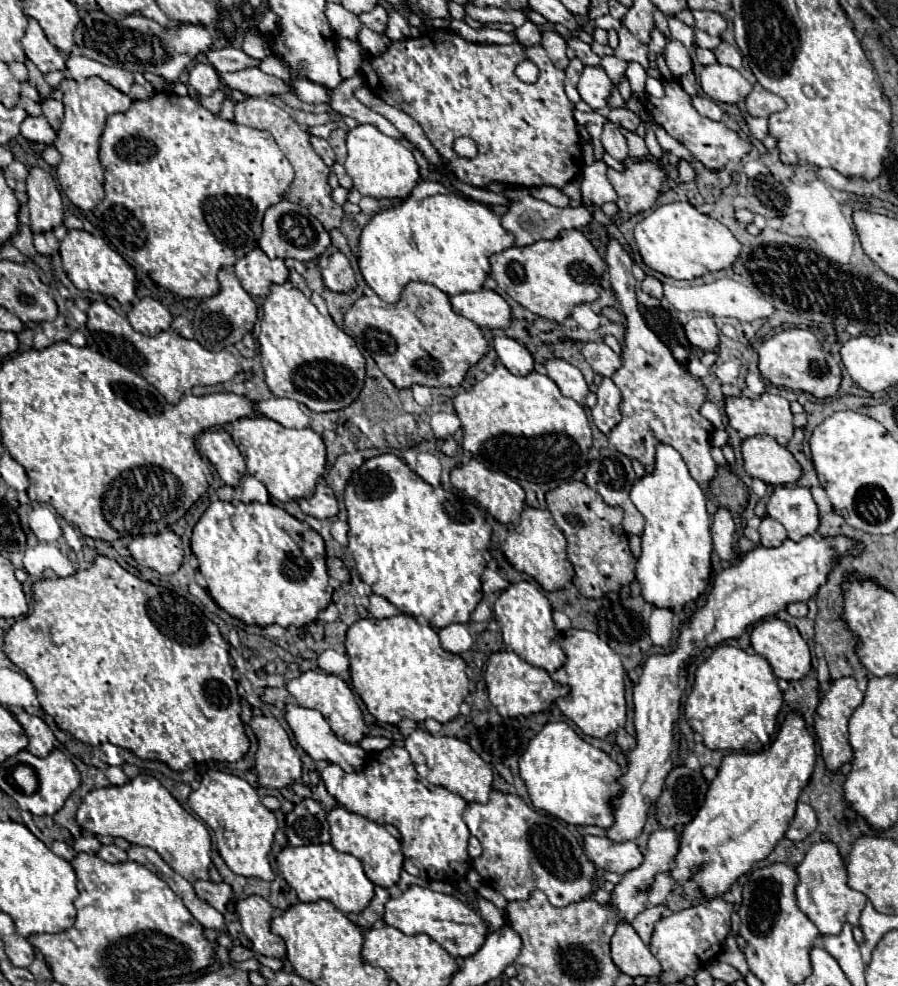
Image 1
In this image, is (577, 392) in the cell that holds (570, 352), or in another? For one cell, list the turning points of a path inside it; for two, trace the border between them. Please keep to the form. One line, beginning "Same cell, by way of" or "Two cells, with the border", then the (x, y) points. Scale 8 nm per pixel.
Two cells, with the border (554, 357), (562, 358), (573, 364), (573, 366), (577, 366), (583, 373), (585, 382), (592, 387)

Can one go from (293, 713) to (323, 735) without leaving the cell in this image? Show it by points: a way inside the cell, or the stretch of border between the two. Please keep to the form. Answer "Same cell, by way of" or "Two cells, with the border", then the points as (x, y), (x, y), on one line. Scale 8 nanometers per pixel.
Same cell, by way of (305, 726)

